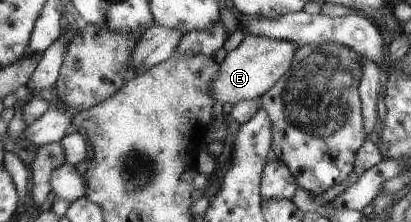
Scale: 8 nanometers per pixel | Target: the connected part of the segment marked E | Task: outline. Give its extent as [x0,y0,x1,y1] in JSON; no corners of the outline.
[209,35,300,104]

